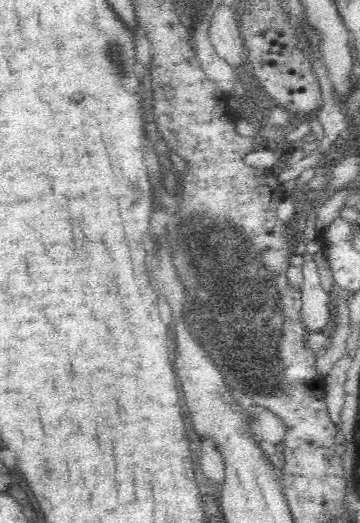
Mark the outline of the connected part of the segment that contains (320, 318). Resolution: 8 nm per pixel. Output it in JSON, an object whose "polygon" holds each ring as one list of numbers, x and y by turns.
{"polygon":[[307,254,304,259,301,266,301,323,310,332,327,331,334,311,333,304,320,284,316,262]]}

